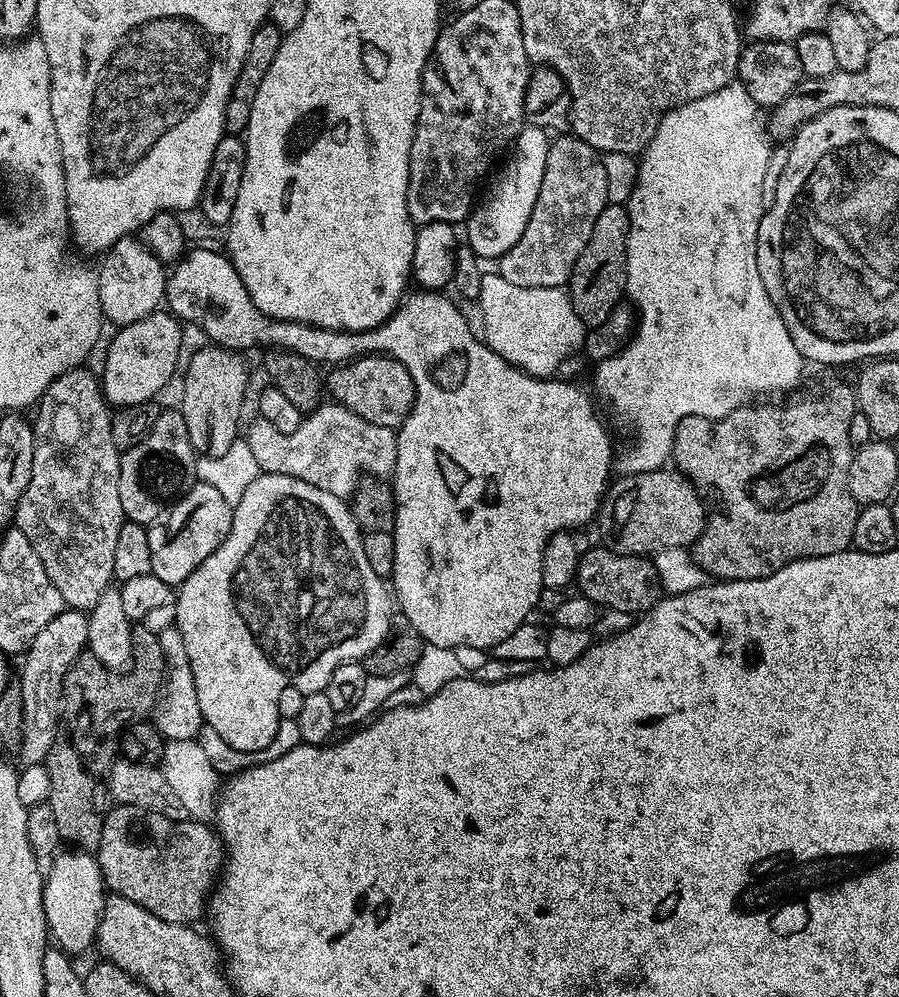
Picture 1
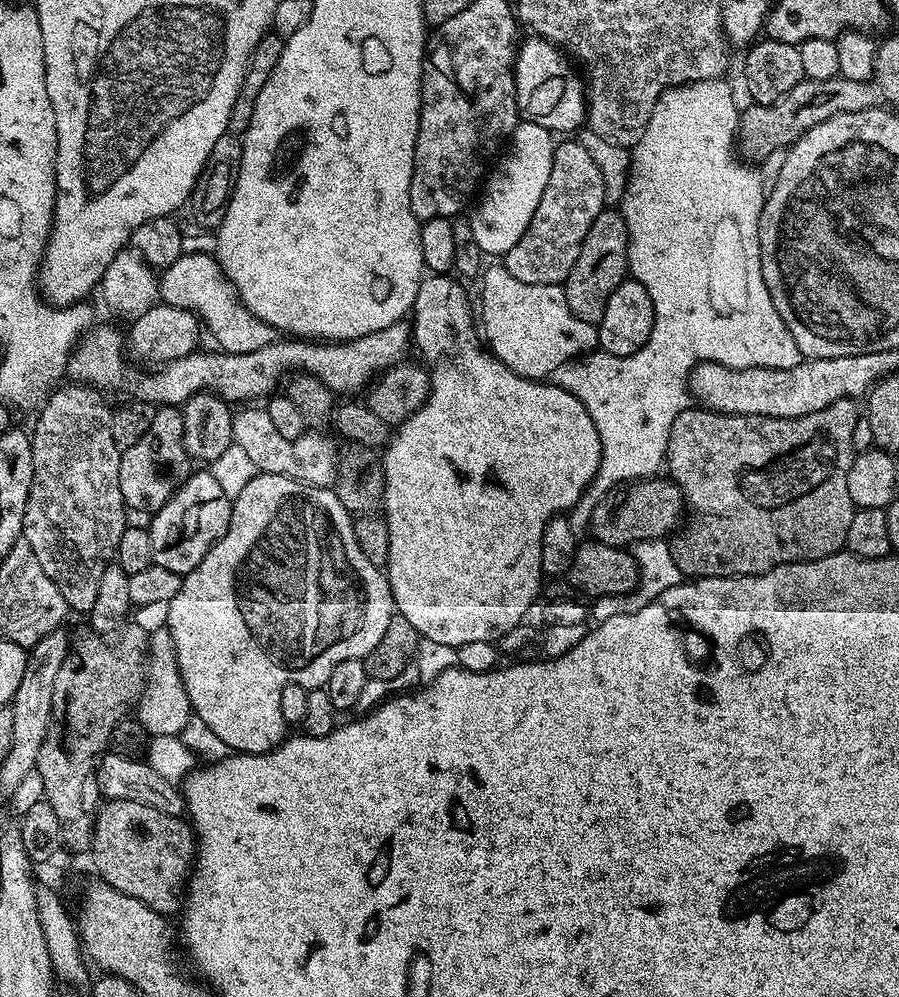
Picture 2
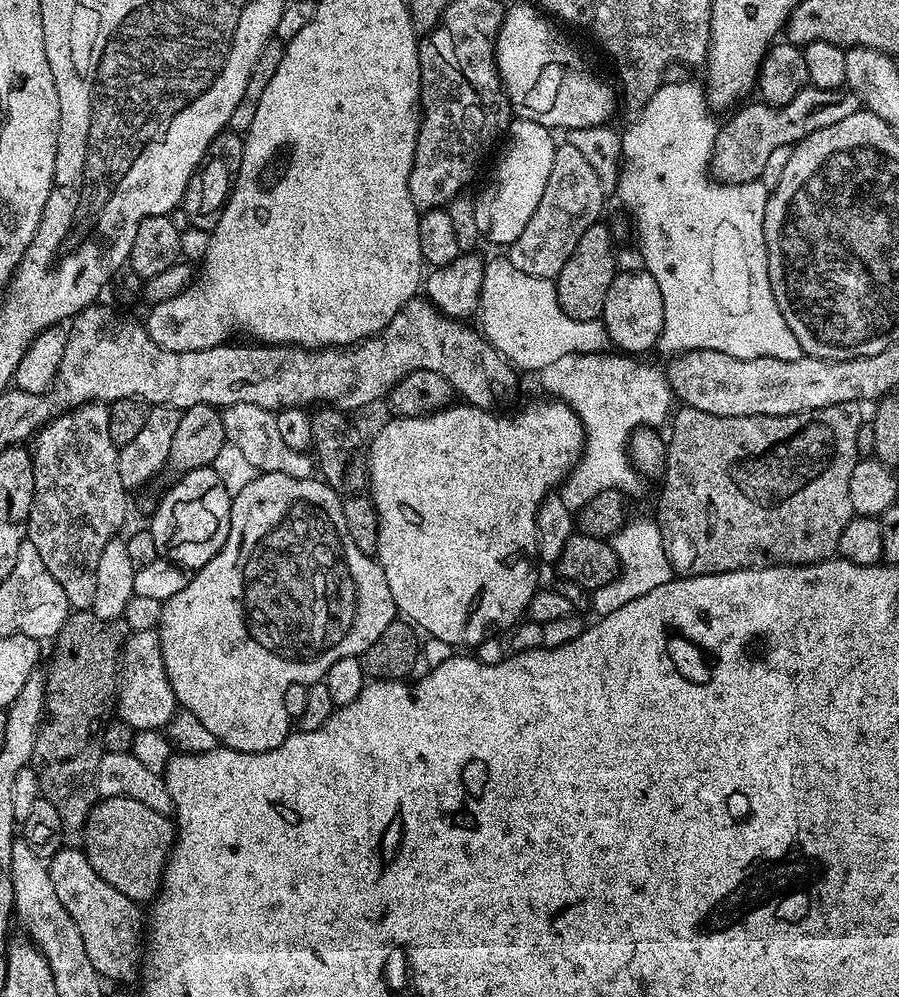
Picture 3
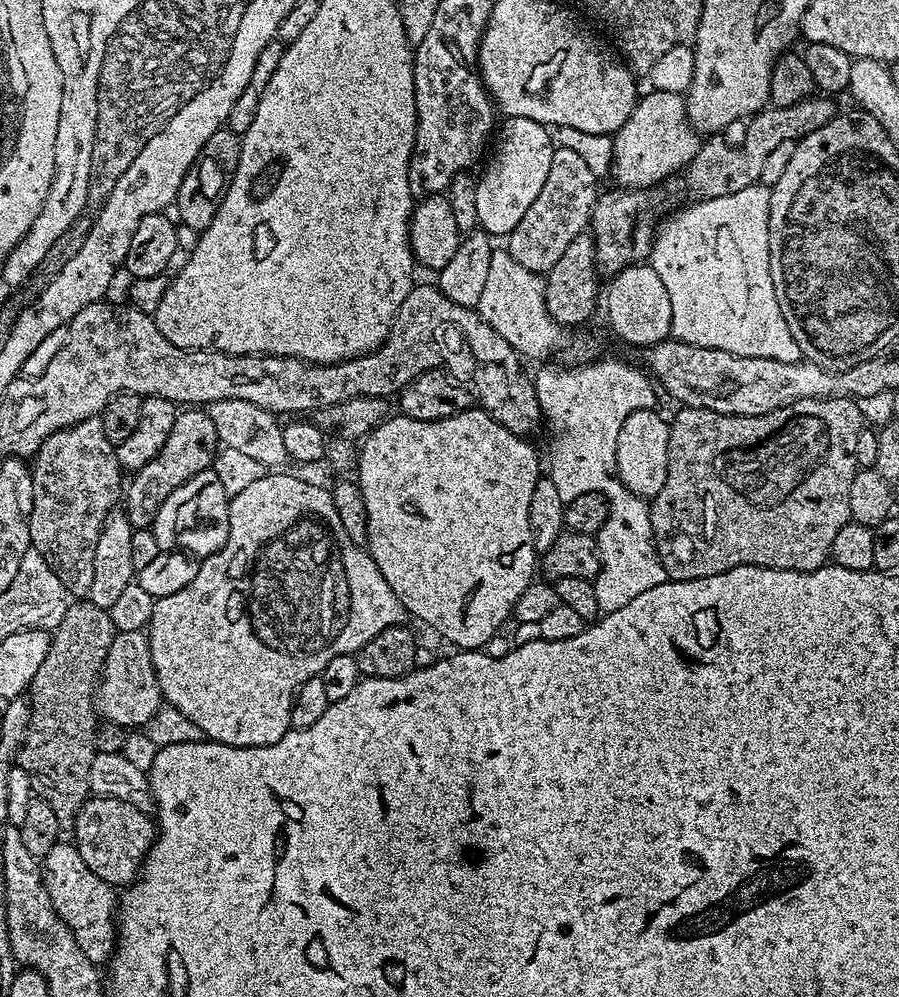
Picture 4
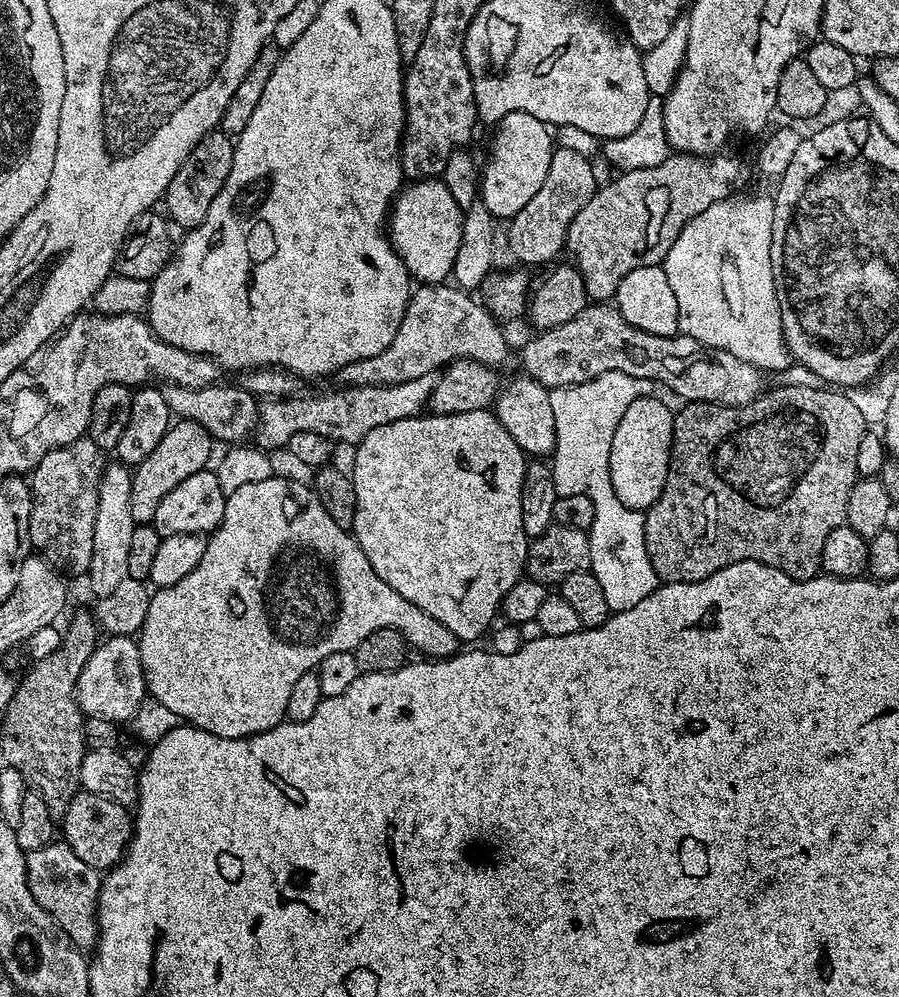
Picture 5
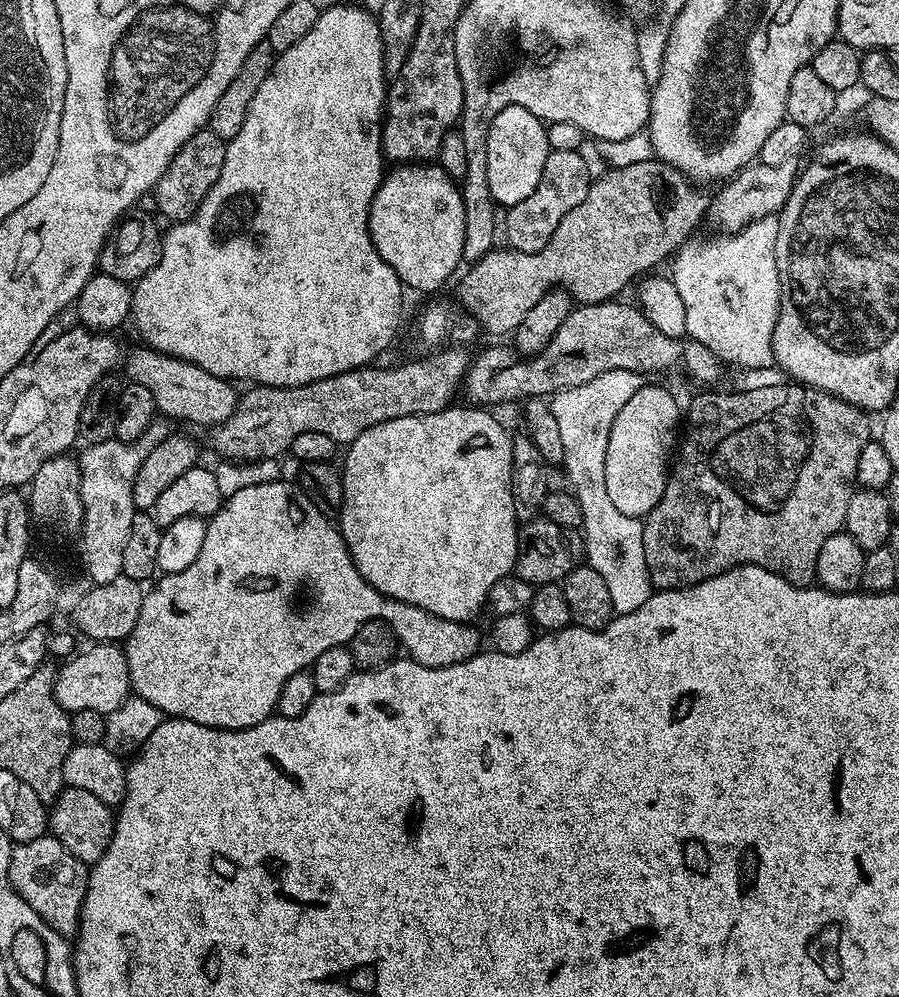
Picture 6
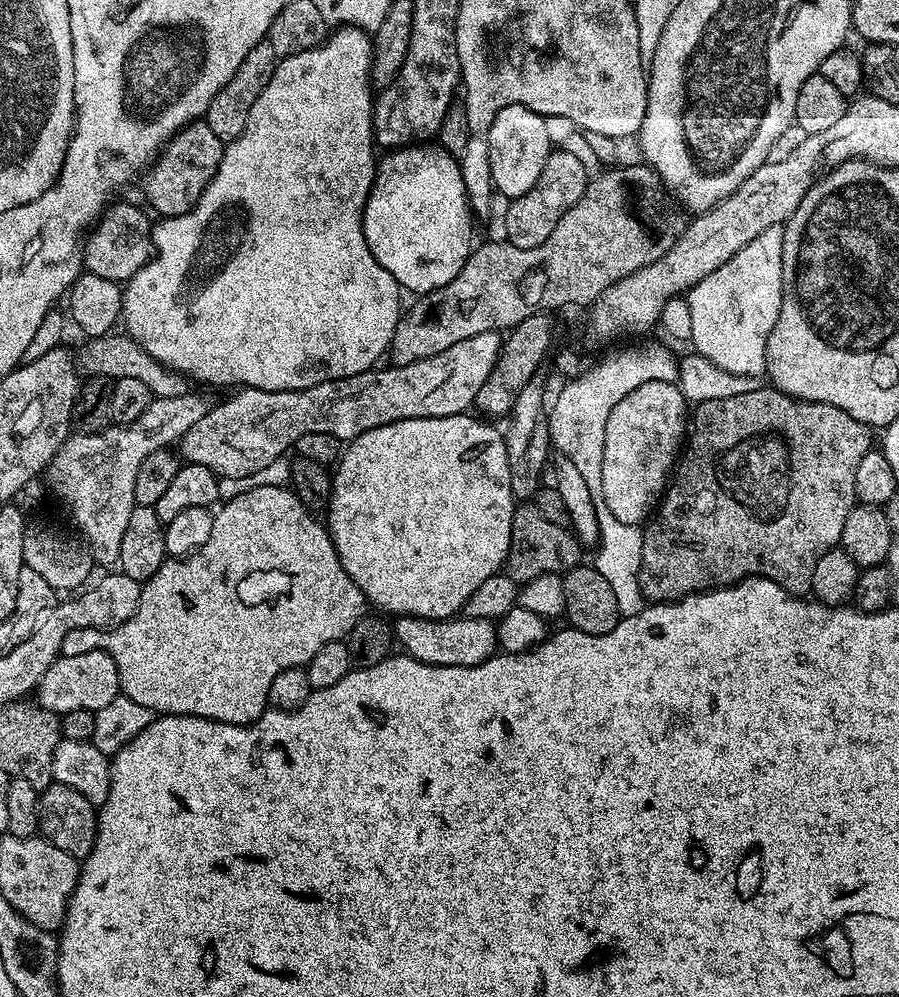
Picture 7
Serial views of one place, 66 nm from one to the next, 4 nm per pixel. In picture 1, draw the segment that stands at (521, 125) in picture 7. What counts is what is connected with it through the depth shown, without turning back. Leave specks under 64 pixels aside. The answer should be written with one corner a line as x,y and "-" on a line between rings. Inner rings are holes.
525,126
520,129
514,141
514,147
511,149
512,157
508,160
508,165
500,172
500,177
492,184
492,189
483,196
482,199
468,213
466,227
468,227
467,247
474,250
474,254
480,257
481,261
492,262
499,261
500,257
522,238
522,230
526,230
526,222
530,222
530,214
534,214
534,202
538,202
538,190
542,190
542,174
546,174
546,154
550,154
549,129
539,126

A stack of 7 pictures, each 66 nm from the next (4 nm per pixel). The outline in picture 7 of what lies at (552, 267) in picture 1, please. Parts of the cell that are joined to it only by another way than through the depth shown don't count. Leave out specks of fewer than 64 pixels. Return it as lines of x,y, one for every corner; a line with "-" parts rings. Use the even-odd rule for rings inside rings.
553,150
546,158
546,166
542,166
542,174
538,174
538,182
526,190
526,194
515,197
512,204
504,212
504,232
508,243
523,248
533,248
542,246
546,238
550,238
550,233
554,231
554,226
558,226
558,218
570,210
582,198
586,190
590,177
583,169
578,158
573,154
563,150

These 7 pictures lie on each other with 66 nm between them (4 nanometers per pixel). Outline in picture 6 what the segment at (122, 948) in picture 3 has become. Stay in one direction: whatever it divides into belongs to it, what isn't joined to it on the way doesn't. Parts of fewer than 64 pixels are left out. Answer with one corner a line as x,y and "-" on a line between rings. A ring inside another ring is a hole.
49,834
36,838
34,842
17,844
13,847
10,858
10,882
14,890
34,910
38,910
38,918
42,918
58,934
72,938
80,930
80,911
86,898
89,865
83,864
62,842

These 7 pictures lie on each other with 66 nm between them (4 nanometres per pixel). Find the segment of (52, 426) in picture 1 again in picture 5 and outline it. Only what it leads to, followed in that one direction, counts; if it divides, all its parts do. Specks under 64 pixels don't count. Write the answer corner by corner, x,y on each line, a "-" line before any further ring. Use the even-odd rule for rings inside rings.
81,438
62,446
58,450
50,450
42,462
30,473
32,486
32,509
30,510
30,545
43,559
61,573
87,573
90,558
94,554
94,526
98,514
98,486
100,475
106,467
102,450
92,440

